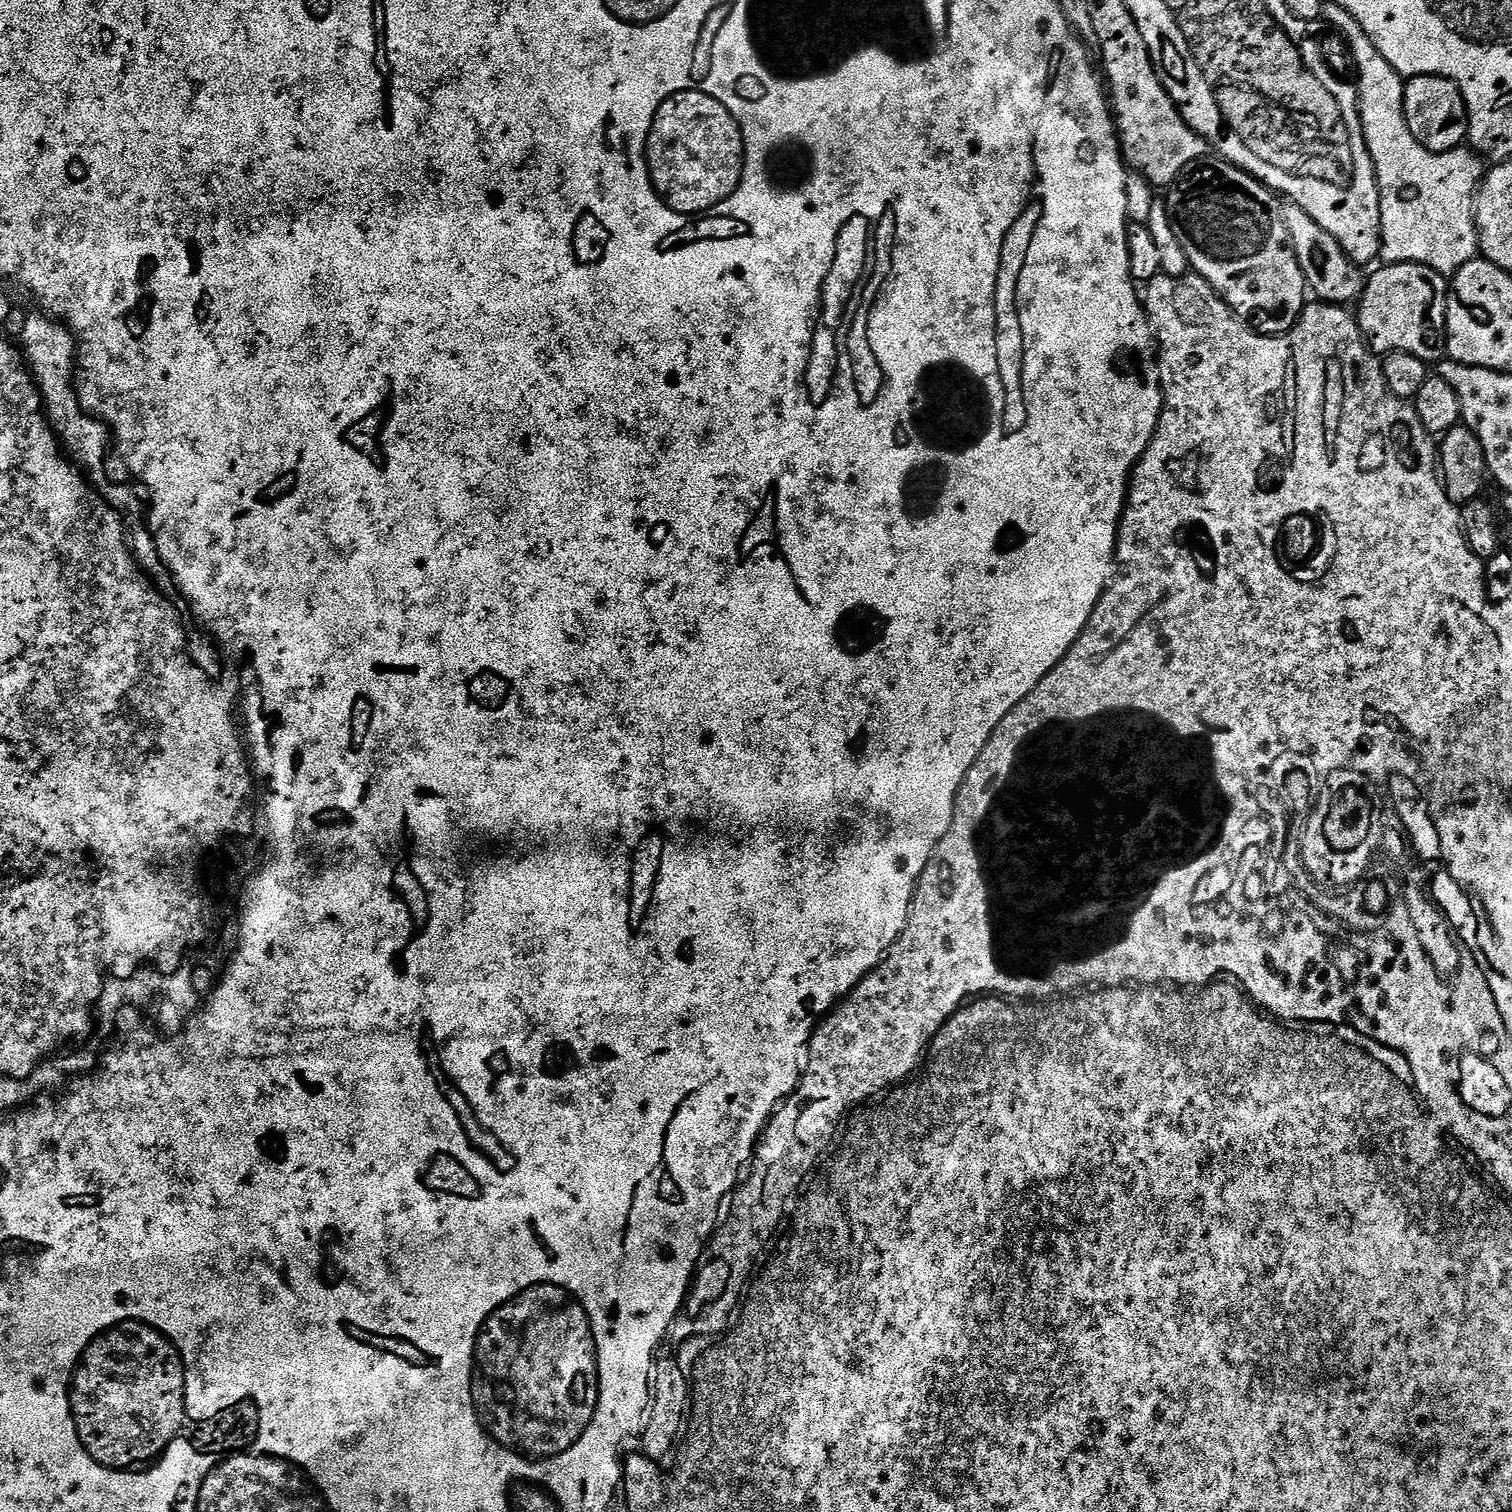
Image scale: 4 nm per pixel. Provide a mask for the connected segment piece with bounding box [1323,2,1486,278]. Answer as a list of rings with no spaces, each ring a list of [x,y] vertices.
[[[1335,2],[1325,3],[1323,19],[1346,41],[1354,67],[1360,73],[1360,121],[1368,152],[1376,164],[1376,181],[1380,187],[1380,256],[1383,263],[1425,264],[1443,276],[1455,276],[1462,265],[1477,259],[1480,250],[1476,194],[1486,175],[1485,161],[1464,146],[1454,152],[1431,152],[1423,148],[1414,134],[1410,134],[1410,126],[1406,126],[1405,81],[1392,69],[1390,62],[1382,58],[1366,30]]]

